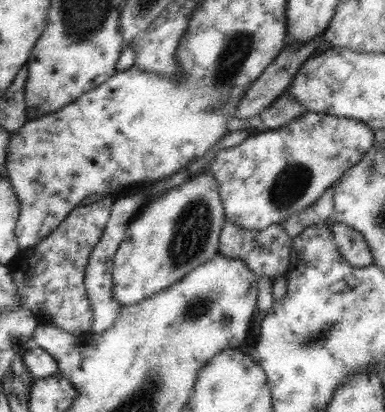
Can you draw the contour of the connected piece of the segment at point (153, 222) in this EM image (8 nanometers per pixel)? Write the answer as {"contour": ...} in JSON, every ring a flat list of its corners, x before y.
{"contour":[[204,170,193,174,182,185,171,187,146,204,131,219,126,230,126,237,118,246,113,257,113,297,121,306,131,306,143,299,152,297,163,289,168,289,178,280,190,273,198,265,212,259,218,251,219,235,225,222,224,208,218,192,218,182,211,172]]}

